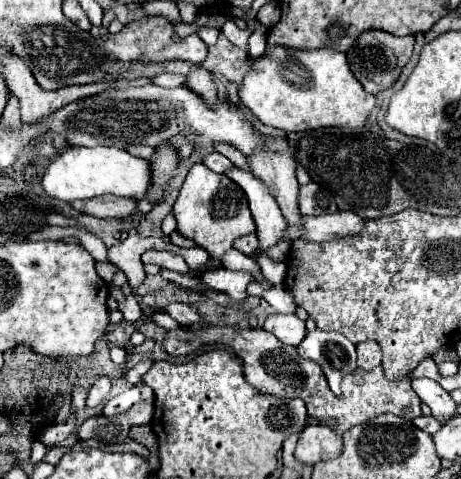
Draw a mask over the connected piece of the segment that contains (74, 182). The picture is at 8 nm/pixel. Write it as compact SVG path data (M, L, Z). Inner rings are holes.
M74 146L62 150L62 154L58 154L58 158L50 162L44 176L40 178L40 184L50 198L62 202L88 200L104 194L130 196L142 200L152 184L152 170L148 160L132 156L128 150L118 146L94 146L94 148Z

